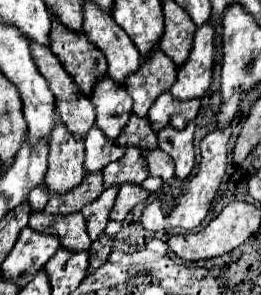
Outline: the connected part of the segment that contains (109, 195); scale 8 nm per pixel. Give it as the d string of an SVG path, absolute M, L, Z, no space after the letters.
M113 186L113 188L105 188L103 194L93 200L91 204L85 204L83 206L83 216L87 220L87 232L89 232L89 238L95 240L107 226L107 220L109 220L109 212L113 208L113 202L115 202L115 196L119 192L119 186Z

